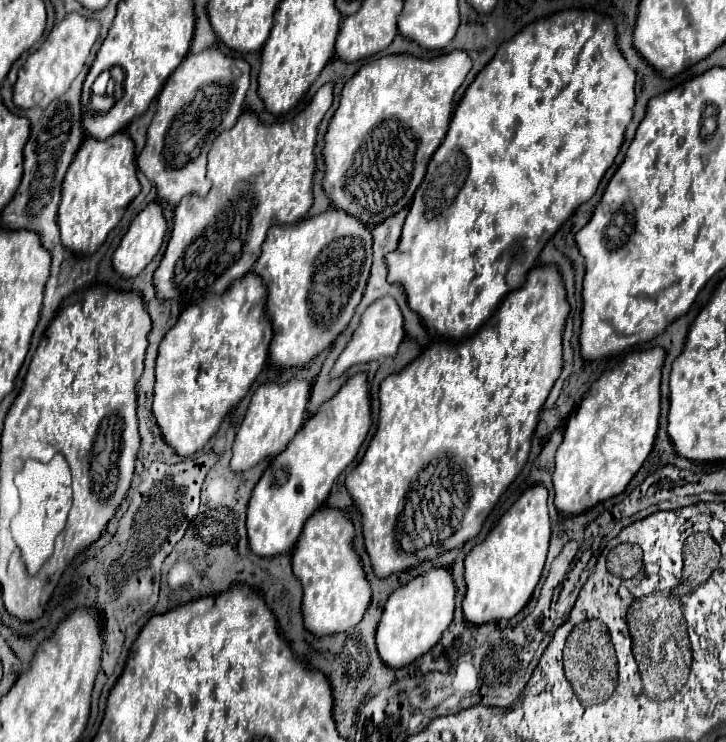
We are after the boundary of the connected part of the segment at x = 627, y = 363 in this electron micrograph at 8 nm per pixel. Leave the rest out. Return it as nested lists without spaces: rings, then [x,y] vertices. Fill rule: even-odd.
[[[650,348],[628,354],[616,368],[606,370],[586,392],[576,412],[566,422],[564,440],[556,452],[556,470],[554,470],[554,506],[562,514],[580,514],[602,500],[608,500],[620,494],[634,474],[644,464],[650,454],[658,430],[660,416],[660,376],[664,364],[664,348]]]

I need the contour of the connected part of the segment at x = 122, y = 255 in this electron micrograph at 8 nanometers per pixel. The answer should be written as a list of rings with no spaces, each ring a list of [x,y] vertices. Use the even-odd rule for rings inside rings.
[[[150,202],[130,224],[118,250],[114,252],[112,264],[124,278],[138,276],[150,260],[158,254],[166,234],[166,220],[158,202]]]

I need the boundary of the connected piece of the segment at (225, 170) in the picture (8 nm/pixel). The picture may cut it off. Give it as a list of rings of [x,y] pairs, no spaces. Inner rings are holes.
[[[332,82],[324,84],[314,94],[308,108],[304,108],[298,116],[294,116],[294,120],[288,122],[264,124],[254,112],[242,112],[234,128],[222,132],[214,140],[208,152],[208,178],[212,180],[212,190],[206,198],[188,194],[176,206],[174,230],[170,234],[170,242],[160,262],[160,268],[154,276],[156,294],[160,298],[176,300],[182,306],[188,306],[196,304],[200,298],[206,298],[210,294],[222,294],[234,280],[242,278],[254,268],[260,256],[260,246],[272,222],[292,224],[308,214],[312,206],[312,184],[316,172],[316,134],[318,124],[332,106],[332,90]]]

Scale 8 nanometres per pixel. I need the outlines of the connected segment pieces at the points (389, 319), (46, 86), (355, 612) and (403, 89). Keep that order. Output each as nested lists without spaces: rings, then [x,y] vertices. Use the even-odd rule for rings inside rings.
[[[392,296],[378,298],[362,314],[356,332],[352,334],[348,346],[344,348],[344,352],[340,354],[340,358],[334,364],[334,374],[332,376],[344,374],[354,364],[364,364],[364,362],[370,362],[370,360],[380,360],[380,358],[396,356],[402,338],[404,338],[404,320],[402,320],[402,312],[400,312],[396,300]]]
[[[68,14],[62,22],[58,22],[48,38],[42,42],[42,46],[28,56],[26,64],[18,70],[18,80],[14,86],[14,104],[20,108],[46,108],[52,100],[62,96],[78,72],[82,70],[94,42],[100,36],[100,22],[88,20],[80,14]]]
[[[326,506],[310,516],[292,550],[292,570],[304,588],[304,626],[314,636],[348,632],[362,620],[372,596],[370,582],[354,552],[354,526],[342,510]]]
[[[454,50],[432,60],[422,60],[412,54],[396,54],[364,64],[346,82],[340,106],[334,112],[324,136],[324,192],[332,200],[334,208],[356,216],[362,224],[374,228],[412,202],[432,154],[446,136],[452,118],[454,92],[460,88],[470,68],[472,60],[464,50]]]

